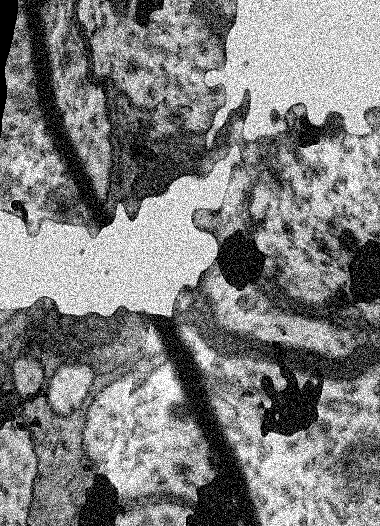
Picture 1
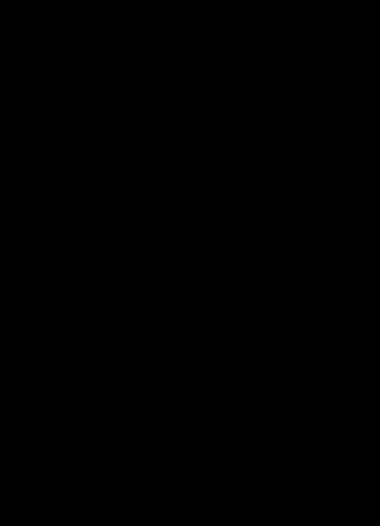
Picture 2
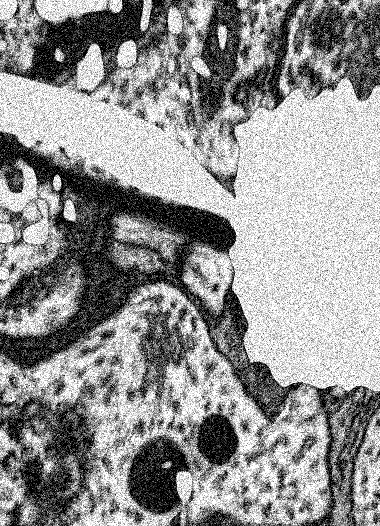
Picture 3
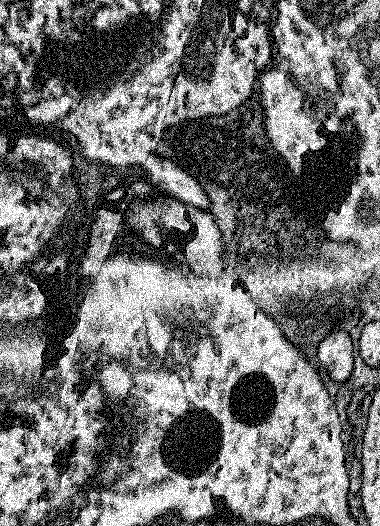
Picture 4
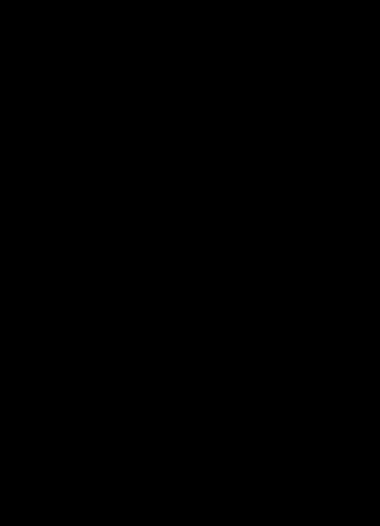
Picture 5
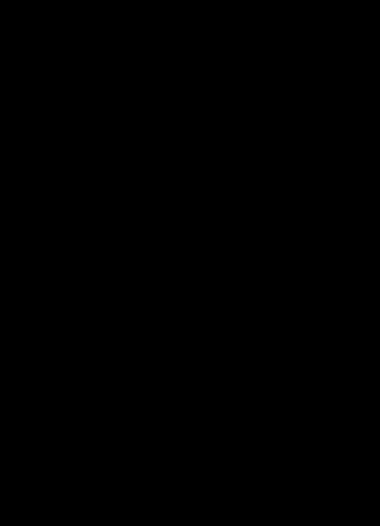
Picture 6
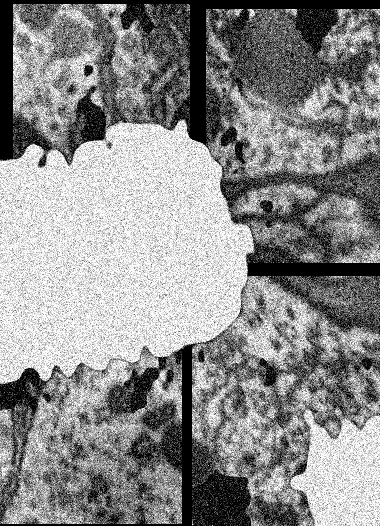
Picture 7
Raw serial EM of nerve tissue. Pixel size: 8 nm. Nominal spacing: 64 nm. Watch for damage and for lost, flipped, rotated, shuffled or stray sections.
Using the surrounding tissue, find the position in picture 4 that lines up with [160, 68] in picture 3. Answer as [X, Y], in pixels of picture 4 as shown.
[144, 83]

